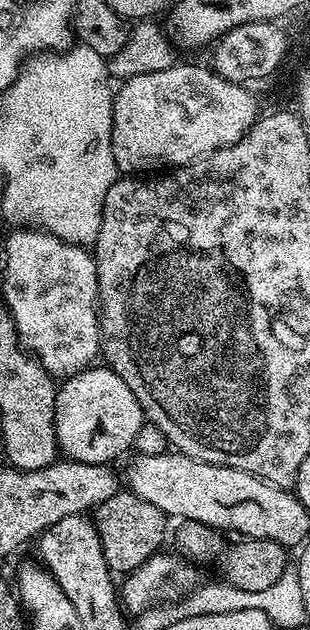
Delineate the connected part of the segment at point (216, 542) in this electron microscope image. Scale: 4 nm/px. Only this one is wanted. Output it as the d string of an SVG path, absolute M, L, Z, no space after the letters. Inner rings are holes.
M187 520L178 525L176 551L198 566L217 560L222 574L225 575L222 577L239 590L248 592L267 590L267 586L275 586L275 582L279 582L279 578L283 578L283 574L290 567L291 556L289 560L288 554L285 553L288 552L286 545L279 542L245 538L237 542L241 544L225 545L224 538L226 537L218 529L209 527L208 524Z

